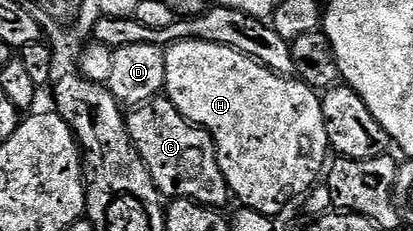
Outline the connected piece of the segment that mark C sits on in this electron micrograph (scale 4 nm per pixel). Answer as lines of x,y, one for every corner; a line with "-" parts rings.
159,96
153,102
135,106
125,117
132,144
158,185
158,191
167,199
191,198
211,208
222,208
226,201
231,201
230,185
224,180
224,172
220,172
213,136
188,121
169,98

